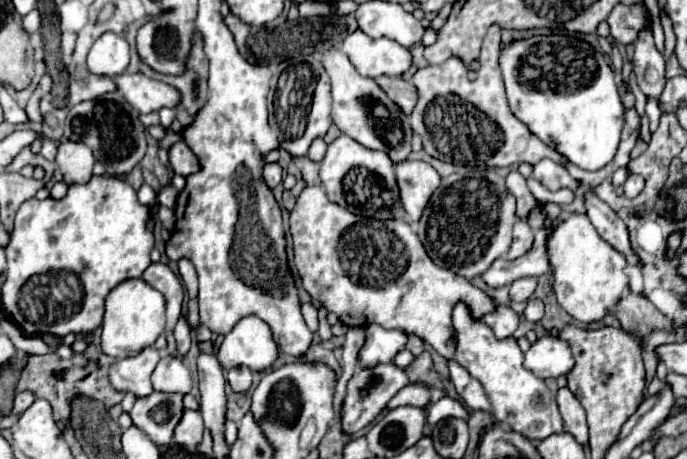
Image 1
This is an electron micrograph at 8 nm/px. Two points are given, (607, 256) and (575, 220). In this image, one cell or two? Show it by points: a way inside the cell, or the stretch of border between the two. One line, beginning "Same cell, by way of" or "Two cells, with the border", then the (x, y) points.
Same cell, by way of (584, 245)

